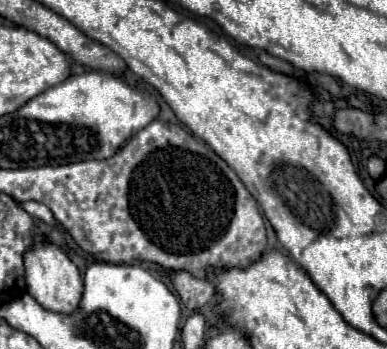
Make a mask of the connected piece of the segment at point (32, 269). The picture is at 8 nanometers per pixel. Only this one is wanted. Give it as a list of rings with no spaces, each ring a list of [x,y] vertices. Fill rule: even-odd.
[[[34,245],[32,251],[26,253],[24,257],[24,265],[26,265],[26,285],[28,285],[28,293],[48,311],[54,313],[76,313],[80,299],[82,299],[82,289],[84,289],[84,281],[82,275],[78,271],[78,267],[66,257],[64,251],[60,251],[56,245]]]

